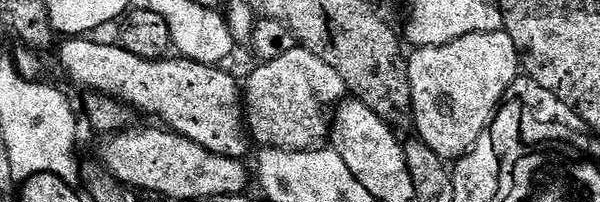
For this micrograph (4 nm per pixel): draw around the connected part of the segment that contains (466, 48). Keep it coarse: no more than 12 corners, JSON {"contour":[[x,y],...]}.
{"contour":[[503,28],[407,55],[411,121],[471,150],[522,61]]}

